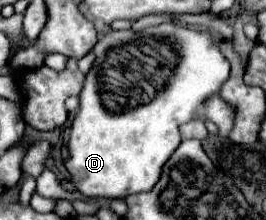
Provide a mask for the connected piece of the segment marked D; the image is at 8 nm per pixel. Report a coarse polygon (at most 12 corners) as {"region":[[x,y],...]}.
{"region":[[111,31],[63,161],[85,197],[151,191],[229,61],[207,33]]}

